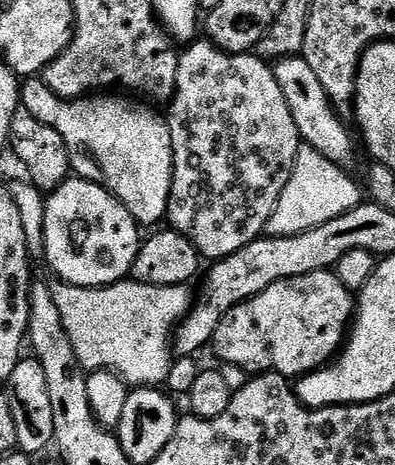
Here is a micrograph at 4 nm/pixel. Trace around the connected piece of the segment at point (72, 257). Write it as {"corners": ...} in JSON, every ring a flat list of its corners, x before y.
{"corners":[[71,176,64,184,49,191,44,208,44,257,50,265,53,277,60,282,67,282,73,286,97,288,111,286,123,281,133,271,134,261,138,255,140,245,140,227,138,221,120,204,120,200,113,198,104,187,86,178]]}

